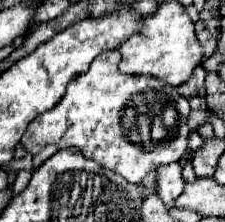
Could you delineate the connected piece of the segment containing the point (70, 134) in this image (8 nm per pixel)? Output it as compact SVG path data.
M118 51L100 53L88 73L68 85L66 97L28 125L22 135L26 151L36 155L46 145L56 145L58 149L78 147L84 157L120 173L130 183L140 183L160 165L180 161L188 153L190 103L166 81L122 73L118 69L120 59Z

